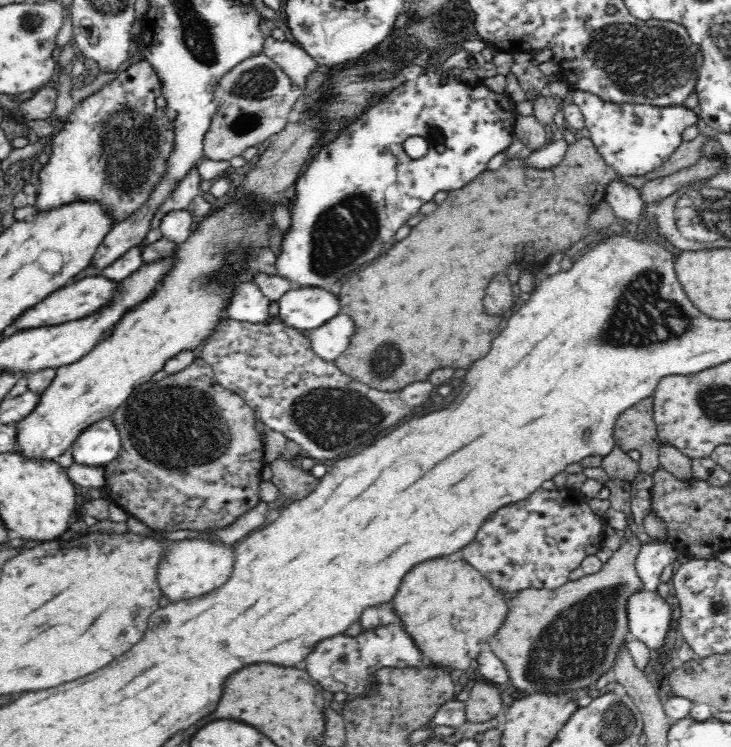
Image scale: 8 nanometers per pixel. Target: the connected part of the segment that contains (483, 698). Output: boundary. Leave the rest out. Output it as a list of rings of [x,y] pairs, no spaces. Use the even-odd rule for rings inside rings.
[[[478,681],[468,689],[470,696],[465,702],[466,720],[484,722],[496,718],[504,709],[500,692],[491,682]]]

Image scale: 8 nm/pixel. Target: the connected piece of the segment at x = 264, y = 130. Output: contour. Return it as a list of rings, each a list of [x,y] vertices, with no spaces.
[[[264,53],[239,62],[216,87],[216,112],[203,140],[203,158],[229,161],[246,148],[274,137],[289,123],[288,114],[299,95],[292,89],[291,79],[282,68]]]

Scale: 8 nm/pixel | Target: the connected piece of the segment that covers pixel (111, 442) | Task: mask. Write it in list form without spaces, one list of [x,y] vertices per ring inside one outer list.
[[[108,419],[92,424],[72,444],[72,456],[78,464],[105,466],[115,460],[122,444],[119,431]]]

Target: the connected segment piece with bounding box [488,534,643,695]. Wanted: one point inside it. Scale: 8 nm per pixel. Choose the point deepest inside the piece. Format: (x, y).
(590, 614)

